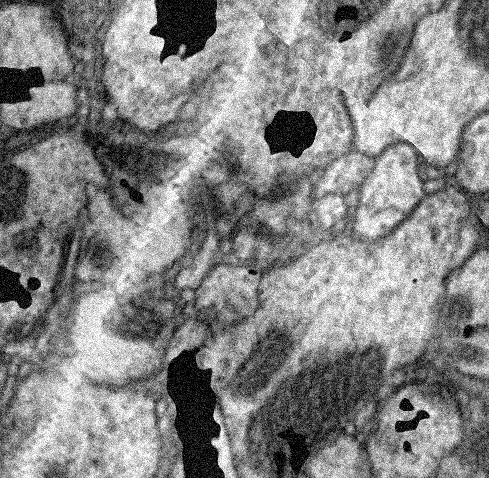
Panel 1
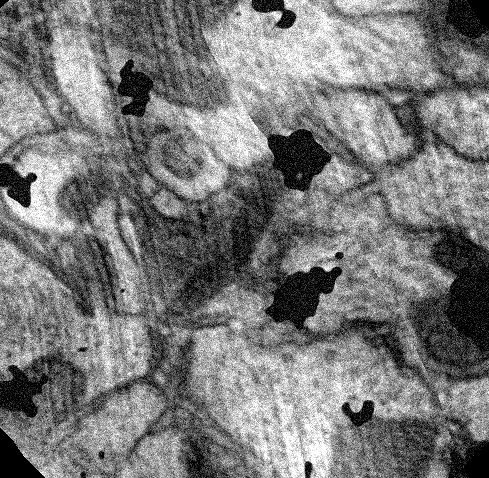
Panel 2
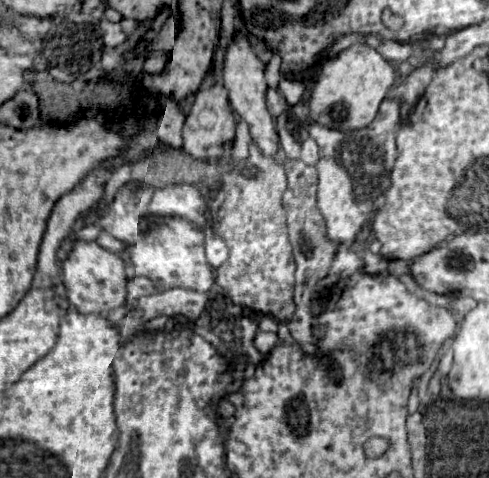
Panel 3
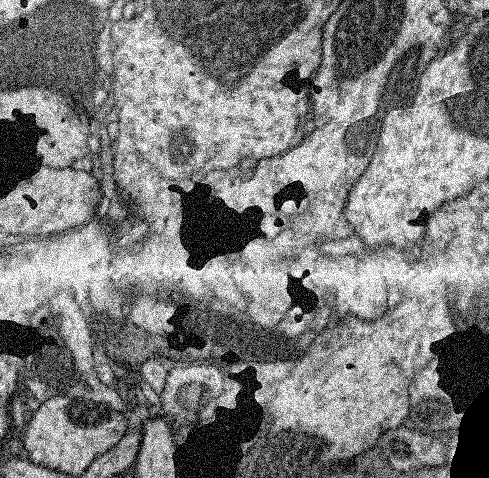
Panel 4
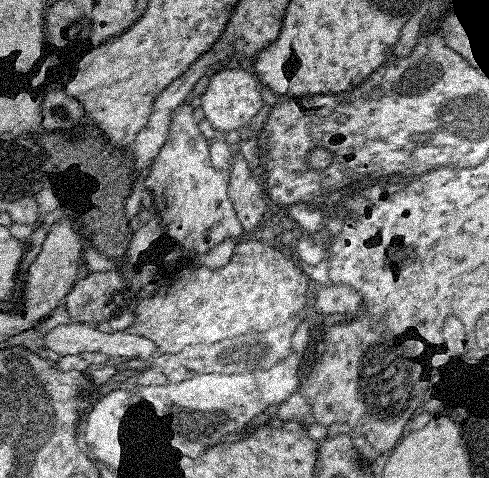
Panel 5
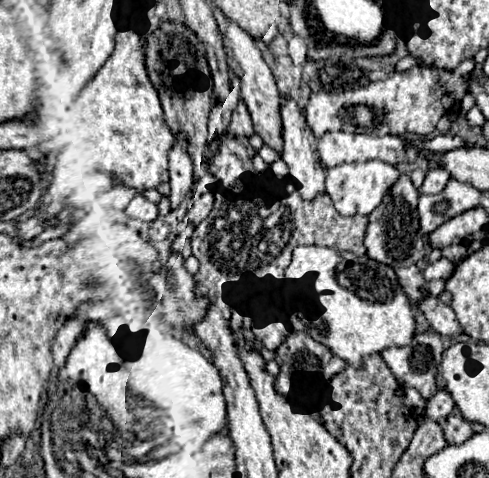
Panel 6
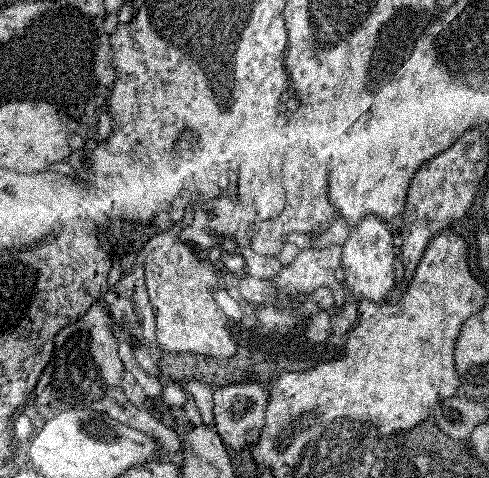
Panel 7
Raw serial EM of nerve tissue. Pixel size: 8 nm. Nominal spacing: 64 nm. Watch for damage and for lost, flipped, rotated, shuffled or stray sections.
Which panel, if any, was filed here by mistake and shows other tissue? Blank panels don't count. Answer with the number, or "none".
6

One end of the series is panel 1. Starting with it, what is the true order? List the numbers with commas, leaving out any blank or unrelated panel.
1, 2, 4, 7, 3, 5

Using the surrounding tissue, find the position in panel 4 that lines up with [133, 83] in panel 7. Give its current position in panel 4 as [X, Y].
[130, 70]

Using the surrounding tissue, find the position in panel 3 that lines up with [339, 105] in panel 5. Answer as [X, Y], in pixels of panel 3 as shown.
[128, 419]

